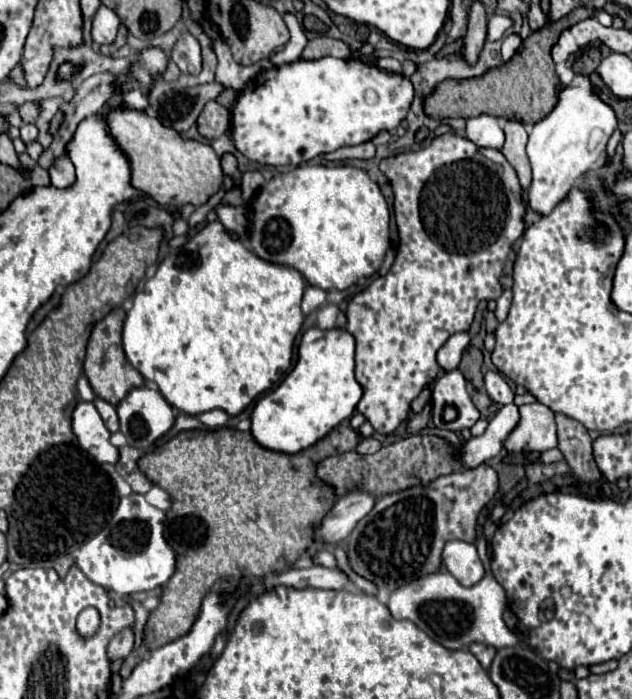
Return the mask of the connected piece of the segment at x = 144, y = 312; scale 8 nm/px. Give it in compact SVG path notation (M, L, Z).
M212 222L208 224L202 232L198 232L188 244L184 244L178 252L178 258L174 260L164 260L156 274L144 282L142 292L138 292L134 296L132 308L126 314L124 320L124 334L122 334L122 342L124 342L124 354L128 358L128 362L144 376L144 380L152 380L156 382L158 390L162 392L162 396L180 412L184 414L202 414L208 410L224 410L230 416L238 416L240 412L244 412L262 392L270 390L280 378L282 378L282 366L290 366L292 364L292 350L294 350L294 340L302 328L304 322L304 314L300 310L300 302L302 302L302 294L304 294L304 278L300 272L296 272L294 268L286 268L286 266L278 266L278 264L270 264L266 260L260 260L254 252L250 252L248 248L242 246L242 242L232 240L228 236L228 232L224 230L224 226L220 222Z

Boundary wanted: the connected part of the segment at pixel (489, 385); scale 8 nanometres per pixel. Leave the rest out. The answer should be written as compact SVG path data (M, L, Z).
M486 372L484 382L486 382L486 392L492 402L510 404L514 400L514 392L508 386L508 382L502 378L500 372Z

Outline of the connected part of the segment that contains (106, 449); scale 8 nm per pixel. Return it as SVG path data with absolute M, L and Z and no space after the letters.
M78 402L72 414L72 428L82 450L98 462L116 464L120 460L118 450L110 444L110 432L92 402Z

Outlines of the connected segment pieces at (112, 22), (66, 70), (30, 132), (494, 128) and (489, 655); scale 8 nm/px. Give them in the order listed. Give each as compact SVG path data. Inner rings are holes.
M100 6L92 22L92 38L96 44L114 44L120 28L120 18L108 6Z
M62 62L58 66L58 72L56 72L56 80L70 80L74 78L78 72L80 72L80 64L72 64L72 62Z
M24 124L20 128L20 138L22 138L24 144L30 144L30 142L38 140L38 128L36 128L36 124Z
M482 114L476 118L468 118L466 122L466 138L472 140L480 148L496 148L500 150L504 144L504 132L498 126L494 116Z
M472 644L472 646L470 646L470 652L478 658L478 662L482 664L484 670L490 668L490 664L492 664L492 660L494 660L494 656L496 656L496 648L486 646L486 644Z

